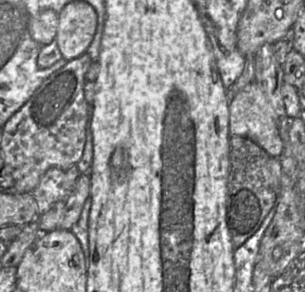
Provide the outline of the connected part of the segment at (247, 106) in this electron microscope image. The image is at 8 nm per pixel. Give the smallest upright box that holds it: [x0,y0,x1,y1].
[229,81,283,158]

